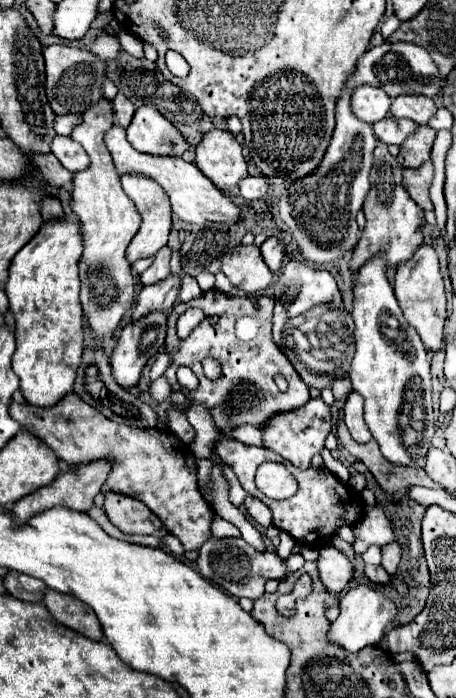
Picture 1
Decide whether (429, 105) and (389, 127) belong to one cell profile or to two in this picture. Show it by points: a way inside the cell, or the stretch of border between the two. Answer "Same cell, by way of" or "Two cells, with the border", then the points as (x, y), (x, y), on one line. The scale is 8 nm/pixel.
Two cells, with the border (389, 115), (395, 116), (396, 118), (405, 118), (408, 120), (413, 120), (416, 124), (419, 125)

